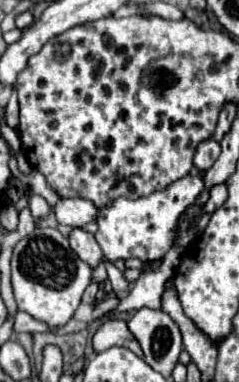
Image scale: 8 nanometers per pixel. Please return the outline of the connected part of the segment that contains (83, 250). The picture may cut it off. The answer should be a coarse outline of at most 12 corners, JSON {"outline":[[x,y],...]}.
{"outline":[[73,229],[69,243],[89,267],[103,261],[103,251],[91,233]]}

